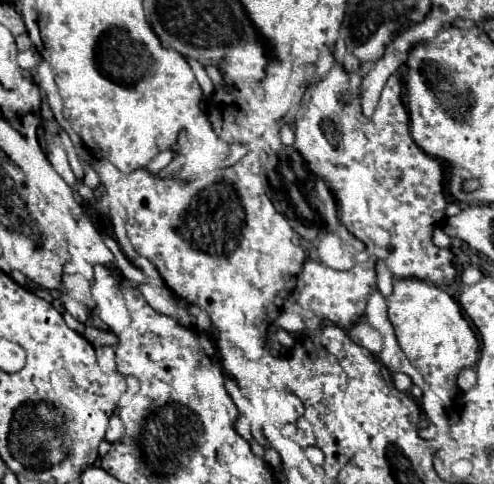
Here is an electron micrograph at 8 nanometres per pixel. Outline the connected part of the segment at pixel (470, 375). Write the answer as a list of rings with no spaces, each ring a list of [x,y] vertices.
[[[462,368],[456,376],[456,386],[460,390],[470,390],[474,386],[474,382],[476,382],[476,374],[472,368]]]

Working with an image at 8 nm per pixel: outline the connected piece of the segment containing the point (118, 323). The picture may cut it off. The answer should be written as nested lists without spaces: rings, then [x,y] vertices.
[[[106,266],[94,268],[94,286],[92,296],[96,302],[96,314],[98,318],[114,332],[122,334],[130,326],[130,314],[126,312],[126,304],[122,300],[122,292],[118,288],[116,276]]]

